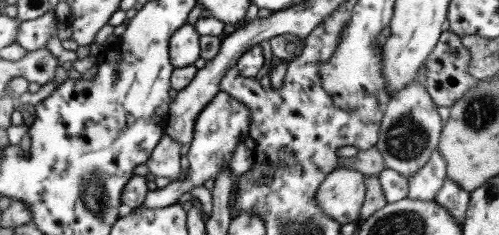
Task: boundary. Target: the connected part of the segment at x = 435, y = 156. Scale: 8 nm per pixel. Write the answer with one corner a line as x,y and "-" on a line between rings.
434,149
428,161
412,177
407,177
405,198
419,201
434,201
436,193
445,181
445,161

